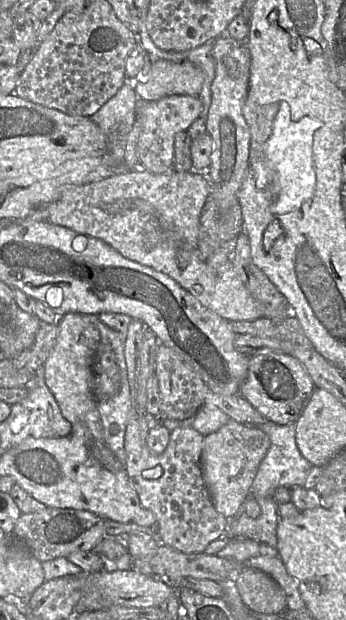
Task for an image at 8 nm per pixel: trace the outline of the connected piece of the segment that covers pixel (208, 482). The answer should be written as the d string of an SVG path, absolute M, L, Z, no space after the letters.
M230 418L217 431L204 436L200 469L205 488L215 510L230 519L234 517L251 493L251 485L270 441L255 425L246 425Z

